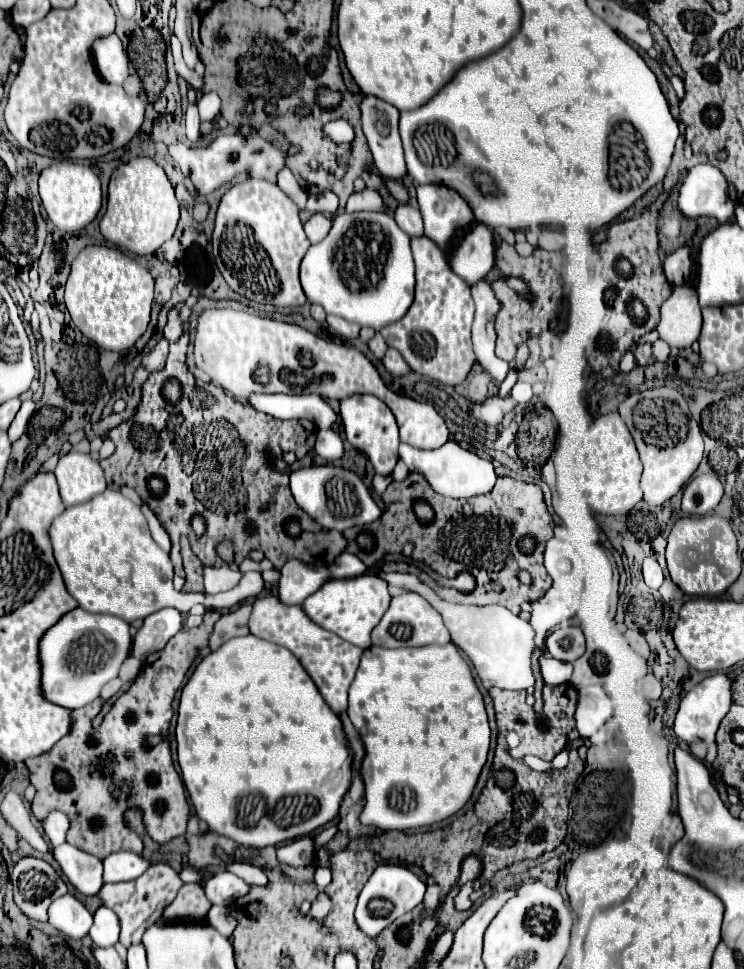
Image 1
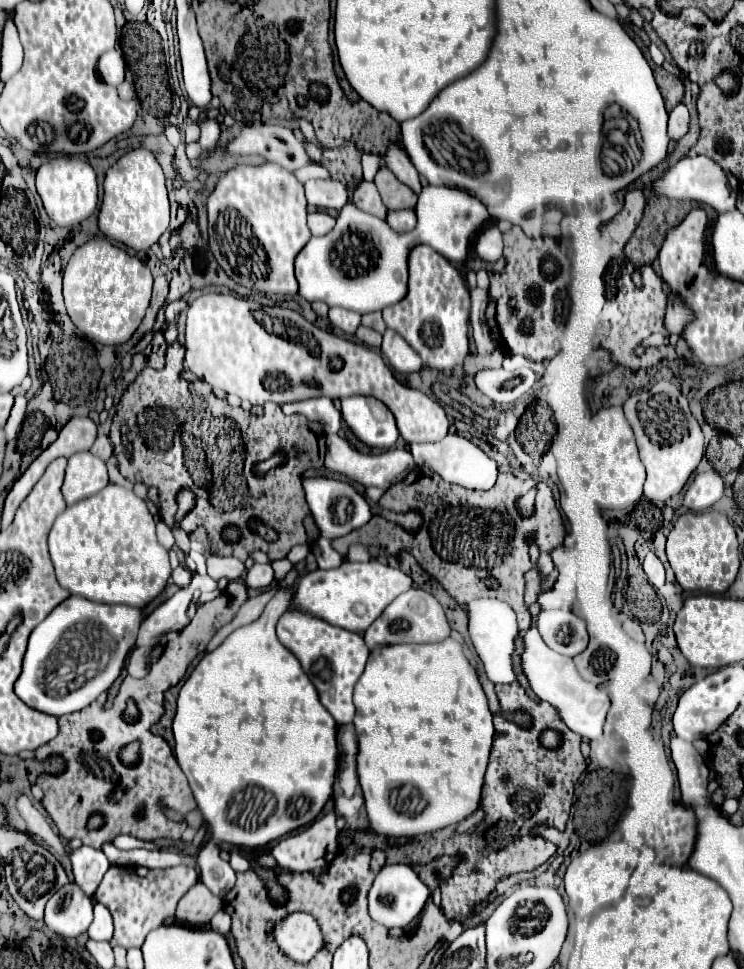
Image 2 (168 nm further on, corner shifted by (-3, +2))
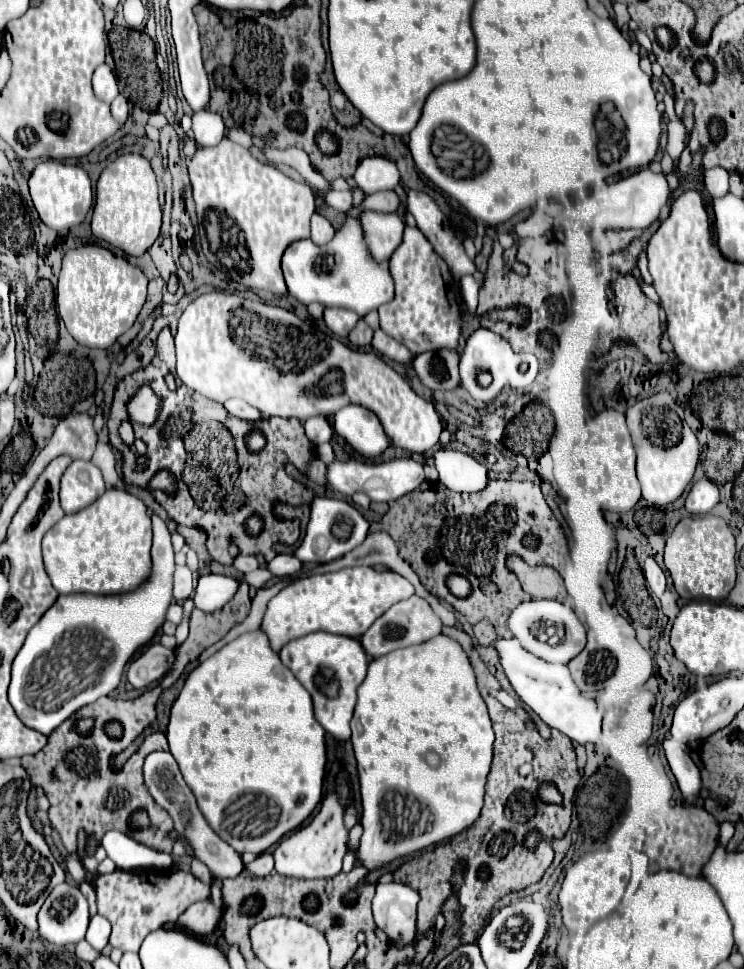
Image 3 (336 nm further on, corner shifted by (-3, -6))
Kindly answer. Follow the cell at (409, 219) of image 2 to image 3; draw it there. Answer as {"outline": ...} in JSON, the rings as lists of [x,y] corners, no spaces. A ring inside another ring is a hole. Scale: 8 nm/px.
{"outline":[[[361,212],[361,224],[367,236],[367,248],[377,260],[389,260],[395,248],[401,244],[405,222],[397,214]]]}

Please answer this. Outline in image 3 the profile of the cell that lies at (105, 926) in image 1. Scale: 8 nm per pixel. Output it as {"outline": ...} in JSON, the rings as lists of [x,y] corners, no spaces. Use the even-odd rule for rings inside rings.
{"outline":[[[95,914],[91,916],[91,924],[89,924],[89,930],[87,930],[87,942],[95,948],[95,950],[103,950],[109,942],[109,934],[111,934],[111,924],[107,918]]]}

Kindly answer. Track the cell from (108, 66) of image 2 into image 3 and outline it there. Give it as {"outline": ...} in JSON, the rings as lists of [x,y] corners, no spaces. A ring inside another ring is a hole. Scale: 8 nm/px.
{"outline":[[[101,64],[93,74],[93,90],[99,100],[111,102],[119,94],[119,80],[109,64]]]}

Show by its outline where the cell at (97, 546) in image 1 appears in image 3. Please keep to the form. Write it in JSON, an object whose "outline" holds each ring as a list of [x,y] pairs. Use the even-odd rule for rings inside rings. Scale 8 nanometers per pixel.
{"outline":[[[107,490],[101,498],[97,498],[91,506],[79,510],[79,512],[73,512],[73,514],[65,514],[43,538],[43,562],[45,562],[45,570],[53,582],[53,588],[59,592],[59,594],[97,594],[97,596],[111,596],[111,594],[127,594],[127,592],[133,592],[137,590],[143,582],[149,580],[151,576],[151,518],[147,516],[147,506],[135,498],[133,494],[129,492],[121,492],[121,490]]]}

